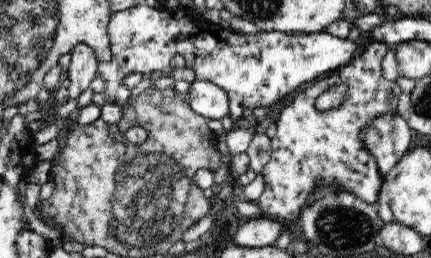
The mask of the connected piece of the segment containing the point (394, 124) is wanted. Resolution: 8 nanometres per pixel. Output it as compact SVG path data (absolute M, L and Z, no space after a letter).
M397 112L378 116L361 133L361 140L373 153L382 179L408 151L410 139L412 128Z

